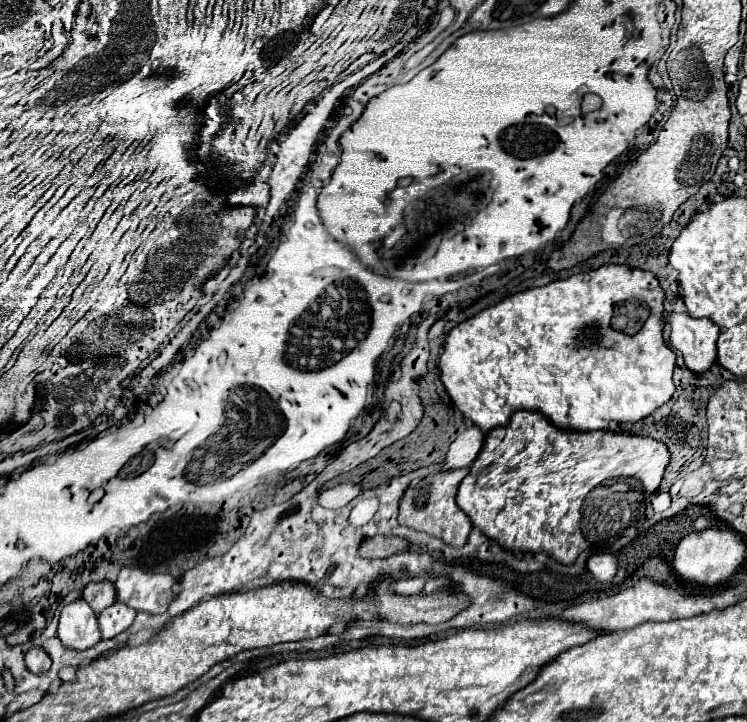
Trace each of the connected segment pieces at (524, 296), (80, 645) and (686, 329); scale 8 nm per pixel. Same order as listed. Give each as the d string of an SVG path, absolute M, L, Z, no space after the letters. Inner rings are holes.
M604 265L596 271L590 273L576 273L568 279L560 279L560 281L552 281L544 287L536 287L536 289L528 289L522 293L516 293L512 297L506 297L504 301L496 303L494 307L488 307L484 311L480 311L476 317L460 323L458 327L454 327L444 343L444 353L440 355L440 381L448 393L448 397L452 399L454 407L462 413L462 417L470 419L474 425L478 425L482 429L482 433L490 433L494 427L502 427L508 425L510 417L518 411L518 409L528 409L528 411L538 411L542 413L552 425L556 425L558 429L570 429L570 431L596 431L596 429L608 429L610 421L616 423L636 423L644 417L648 417L650 413L654 413L662 403L666 403L672 395L674 395L674 383L672 383L672 371L674 371L674 361L676 361L676 353L664 343L662 339L662 301L664 301L664 291L658 285L658 279L648 273L648 271L628 271L626 265ZM626 299L638 299L638 301L650 301L650 317L646 319L646 323L642 325L642 329L636 335L626 335L622 331L614 331L610 327L610 319L612 319L612 309L614 303L618 301L626 301Z
M78 599L62 609L58 623L58 639L64 647L76 651L88 649L100 641L98 617L86 601Z
M676 311L668 315L668 323L672 325L670 343L684 355L686 367L696 373L708 371L716 361L718 325Z

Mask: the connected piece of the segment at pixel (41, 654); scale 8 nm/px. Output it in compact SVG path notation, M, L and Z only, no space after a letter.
M32 647L28 653L26 653L26 667L30 669L30 673L36 673L36 675L42 675L50 669L50 657L48 653L42 649L42 647Z

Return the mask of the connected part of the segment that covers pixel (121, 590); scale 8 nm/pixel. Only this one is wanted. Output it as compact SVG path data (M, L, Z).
M124 567L116 579L116 601L130 605L138 613L158 615L168 609L174 599L172 575L146 573L136 567Z

